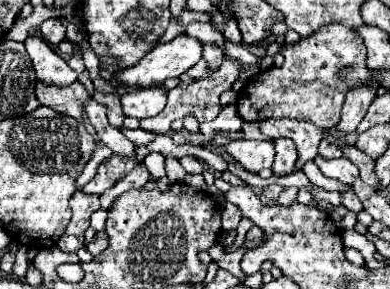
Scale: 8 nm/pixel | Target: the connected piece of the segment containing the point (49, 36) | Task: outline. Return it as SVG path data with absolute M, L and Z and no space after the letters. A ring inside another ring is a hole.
M53 18L53 20L45 20L41 26L39 26L39 32L41 36L51 44L51 46L57 46L63 38L65 38L65 26L61 20Z

